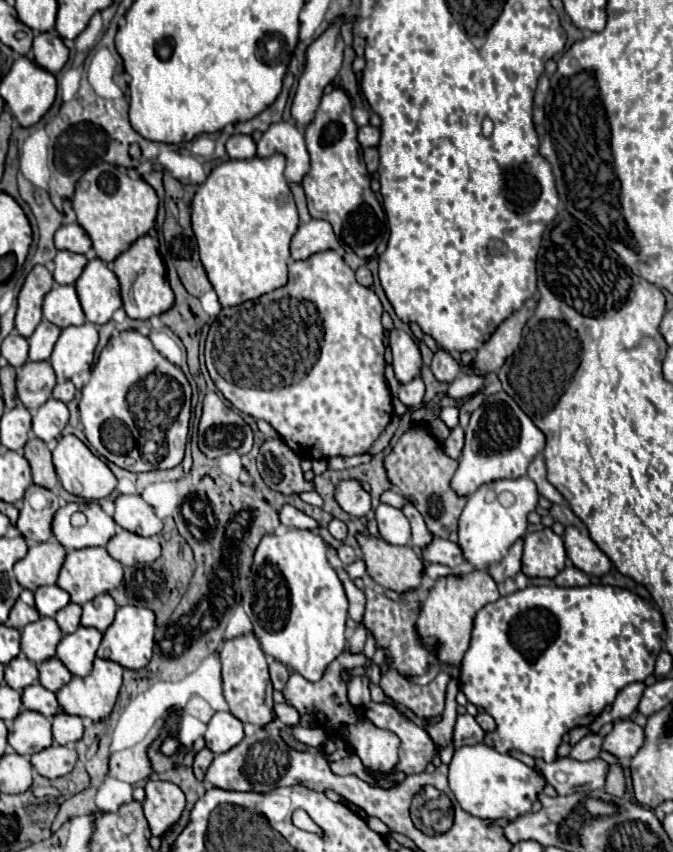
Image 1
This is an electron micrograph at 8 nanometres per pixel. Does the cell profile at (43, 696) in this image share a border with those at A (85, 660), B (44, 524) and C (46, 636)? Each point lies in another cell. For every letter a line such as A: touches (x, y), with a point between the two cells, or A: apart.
A: apart
B: apart
C: apart

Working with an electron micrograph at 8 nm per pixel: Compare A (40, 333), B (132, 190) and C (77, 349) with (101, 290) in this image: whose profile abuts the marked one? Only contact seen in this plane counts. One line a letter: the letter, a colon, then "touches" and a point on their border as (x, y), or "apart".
A: apart
B: touches (99, 258)
C: touches (93, 323)

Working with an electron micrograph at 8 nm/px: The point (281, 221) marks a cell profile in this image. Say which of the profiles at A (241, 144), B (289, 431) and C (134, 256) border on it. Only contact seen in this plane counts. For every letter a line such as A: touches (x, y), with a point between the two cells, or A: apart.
A: touches (241, 159)
B: touches (264, 293)
C: apart

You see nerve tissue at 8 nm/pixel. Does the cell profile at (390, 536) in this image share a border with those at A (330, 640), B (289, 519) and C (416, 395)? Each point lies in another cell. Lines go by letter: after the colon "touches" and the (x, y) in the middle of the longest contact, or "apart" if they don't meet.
A: apart
B: apart
C: apart

